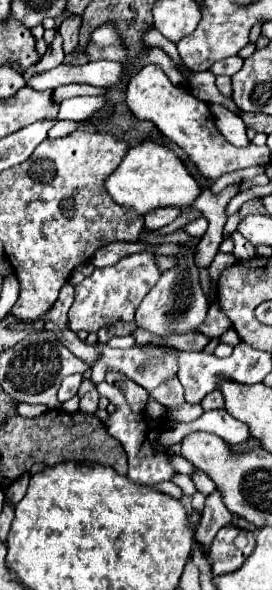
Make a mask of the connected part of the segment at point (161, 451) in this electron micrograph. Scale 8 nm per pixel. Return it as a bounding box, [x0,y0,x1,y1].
[99,382,181,486]

